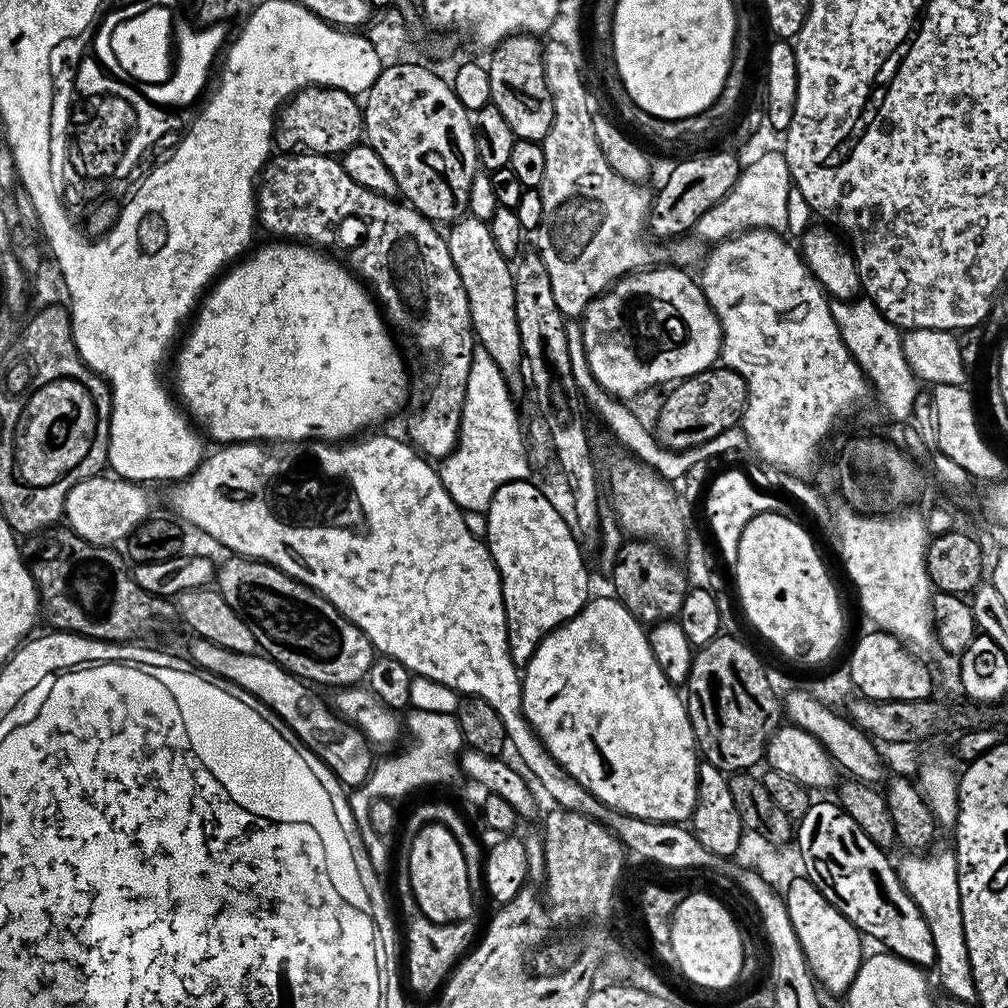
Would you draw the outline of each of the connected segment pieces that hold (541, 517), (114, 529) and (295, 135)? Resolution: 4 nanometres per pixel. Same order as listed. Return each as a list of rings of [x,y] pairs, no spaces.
[[[531,479],[510,481],[488,504],[488,553],[500,575],[512,661],[527,665],[541,640],[574,618],[590,599],[585,553],[571,523]]]
[[[101,474],[92,478],[86,478],[84,483],[76,484],[72,492],[66,494],[63,519],[67,522],[67,527],[72,530],[80,530],[80,527],[89,520],[96,524],[95,543],[101,546],[116,546],[116,543],[127,541],[128,536],[143,520],[149,519],[152,508],[152,500],[148,497],[148,492],[143,483],[134,480],[121,480],[112,474]]]
[[[316,88],[305,91],[300,99],[295,101],[296,108],[290,109],[288,116],[279,117],[274,132],[277,145],[285,144],[288,150],[301,148],[306,152],[317,152],[320,156],[339,157],[361,143],[364,113],[353,93],[340,92],[336,88]]]

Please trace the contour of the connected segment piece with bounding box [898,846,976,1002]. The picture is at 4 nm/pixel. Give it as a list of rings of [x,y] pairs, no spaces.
[[[933,846],[923,854],[908,854],[903,858],[905,860],[898,864],[900,882],[930,926],[936,951],[934,972],[940,975],[941,986],[949,992],[947,995],[953,1001],[975,1001],[976,987],[968,961],[966,934],[962,930],[962,902],[958,894],[955,851],[951,847]]]

